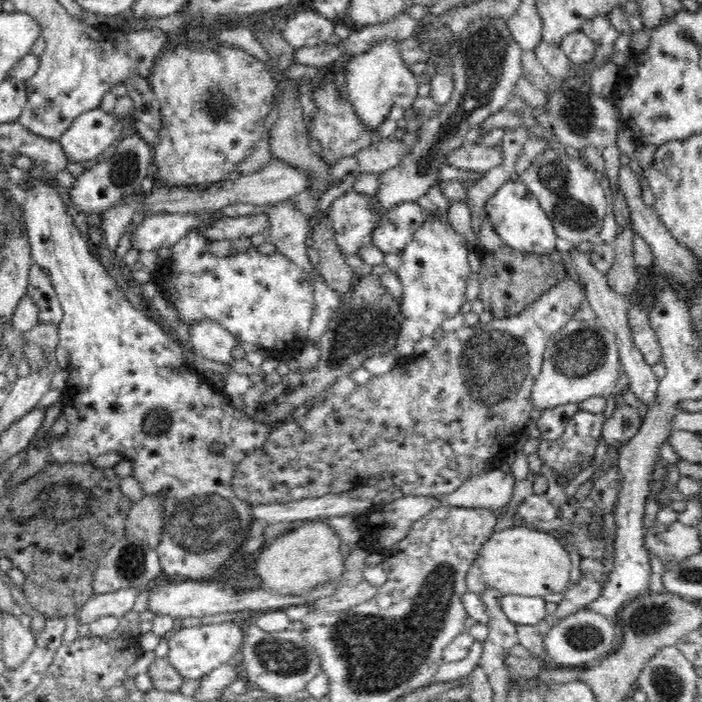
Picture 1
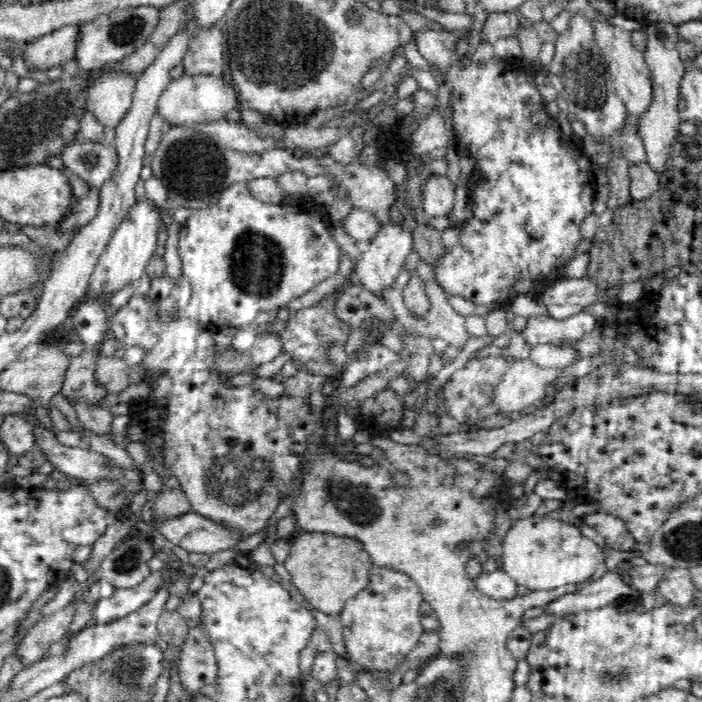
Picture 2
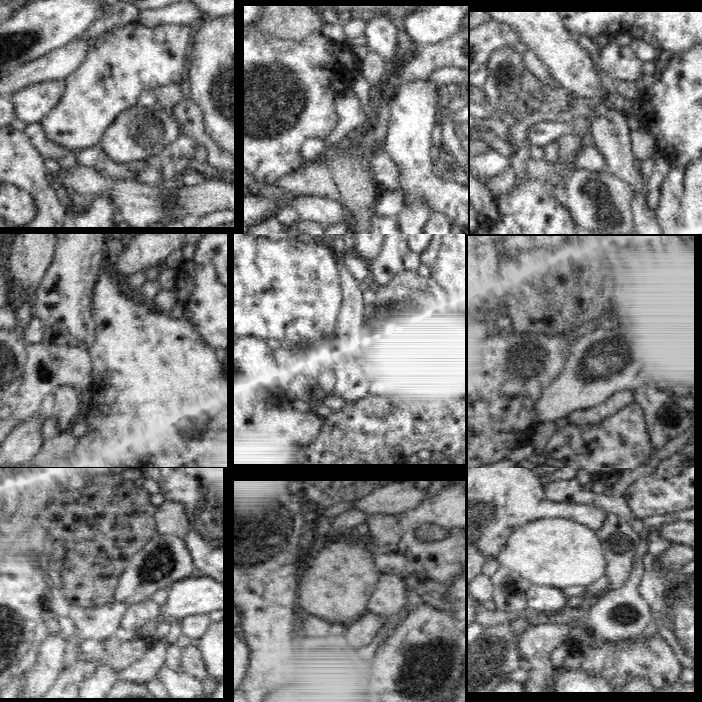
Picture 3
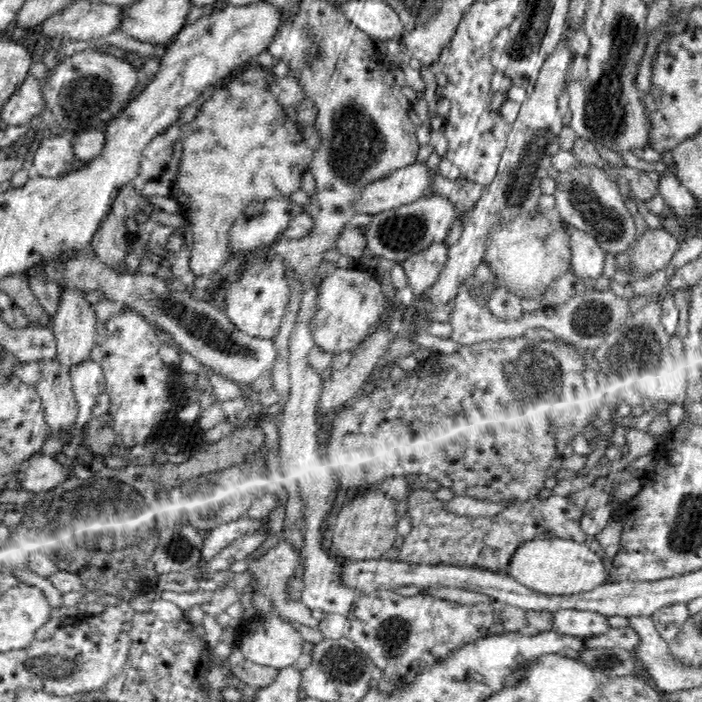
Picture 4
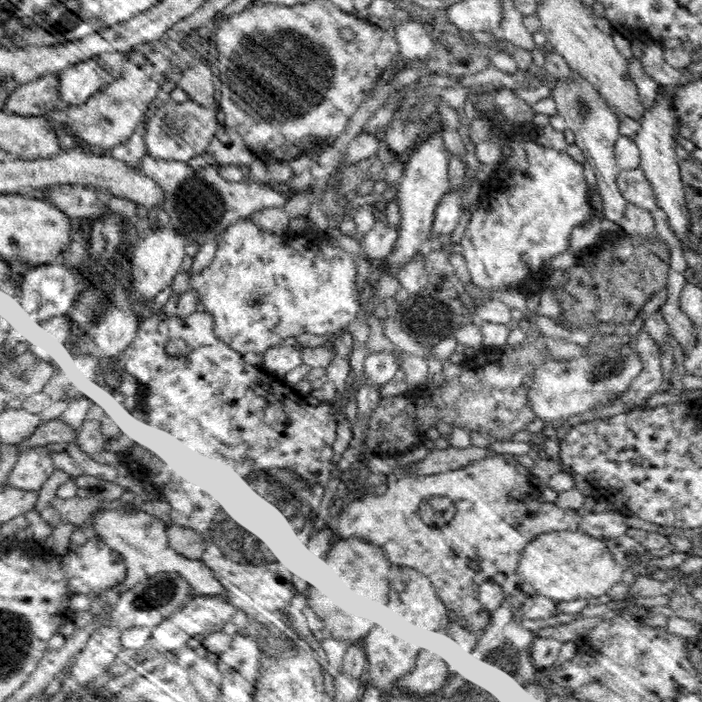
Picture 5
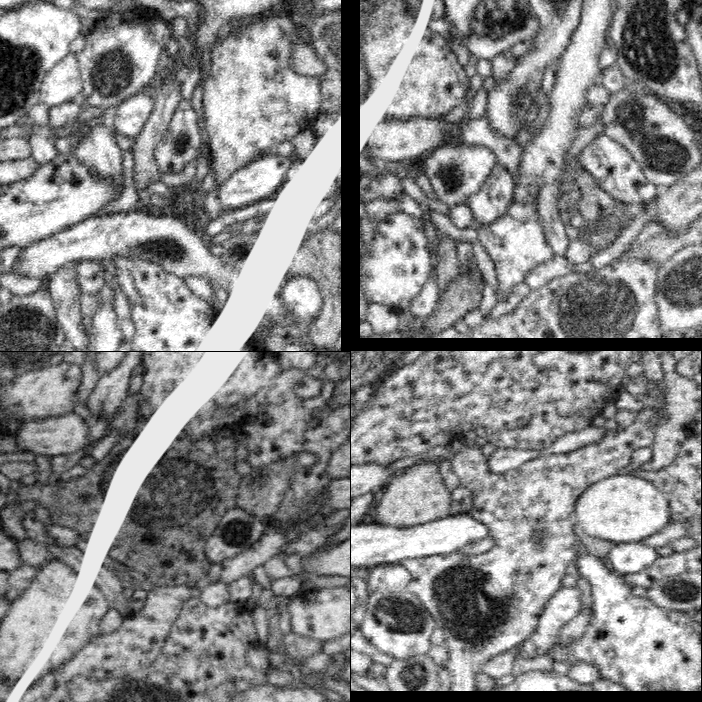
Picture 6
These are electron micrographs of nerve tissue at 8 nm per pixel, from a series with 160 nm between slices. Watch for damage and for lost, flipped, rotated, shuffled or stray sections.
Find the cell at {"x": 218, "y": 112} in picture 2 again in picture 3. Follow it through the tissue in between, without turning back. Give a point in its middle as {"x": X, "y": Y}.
{"x": 140, "y": 133}

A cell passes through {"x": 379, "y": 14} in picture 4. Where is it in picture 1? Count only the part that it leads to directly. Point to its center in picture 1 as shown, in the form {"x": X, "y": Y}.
{"x": 374, "y": 2}

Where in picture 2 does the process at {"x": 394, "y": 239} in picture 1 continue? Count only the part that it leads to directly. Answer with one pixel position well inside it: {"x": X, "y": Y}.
{"x": 439, "y": 195}

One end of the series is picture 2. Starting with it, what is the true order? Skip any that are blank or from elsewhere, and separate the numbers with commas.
2, 5, 3, 1, 6, 4

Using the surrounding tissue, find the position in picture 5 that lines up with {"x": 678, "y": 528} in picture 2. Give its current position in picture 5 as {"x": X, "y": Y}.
{"x": 695, "y": 531}

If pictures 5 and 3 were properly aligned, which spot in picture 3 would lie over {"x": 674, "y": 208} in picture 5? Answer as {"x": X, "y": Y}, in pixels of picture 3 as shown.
{"x": 648, "y": 220}

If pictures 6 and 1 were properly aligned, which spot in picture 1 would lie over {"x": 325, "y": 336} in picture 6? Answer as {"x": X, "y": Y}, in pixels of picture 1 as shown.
{"x": 231, "y": 362}

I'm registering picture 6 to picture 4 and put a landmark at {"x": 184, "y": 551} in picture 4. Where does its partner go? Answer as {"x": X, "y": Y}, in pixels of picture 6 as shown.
{"x": 242, "y": 529}

